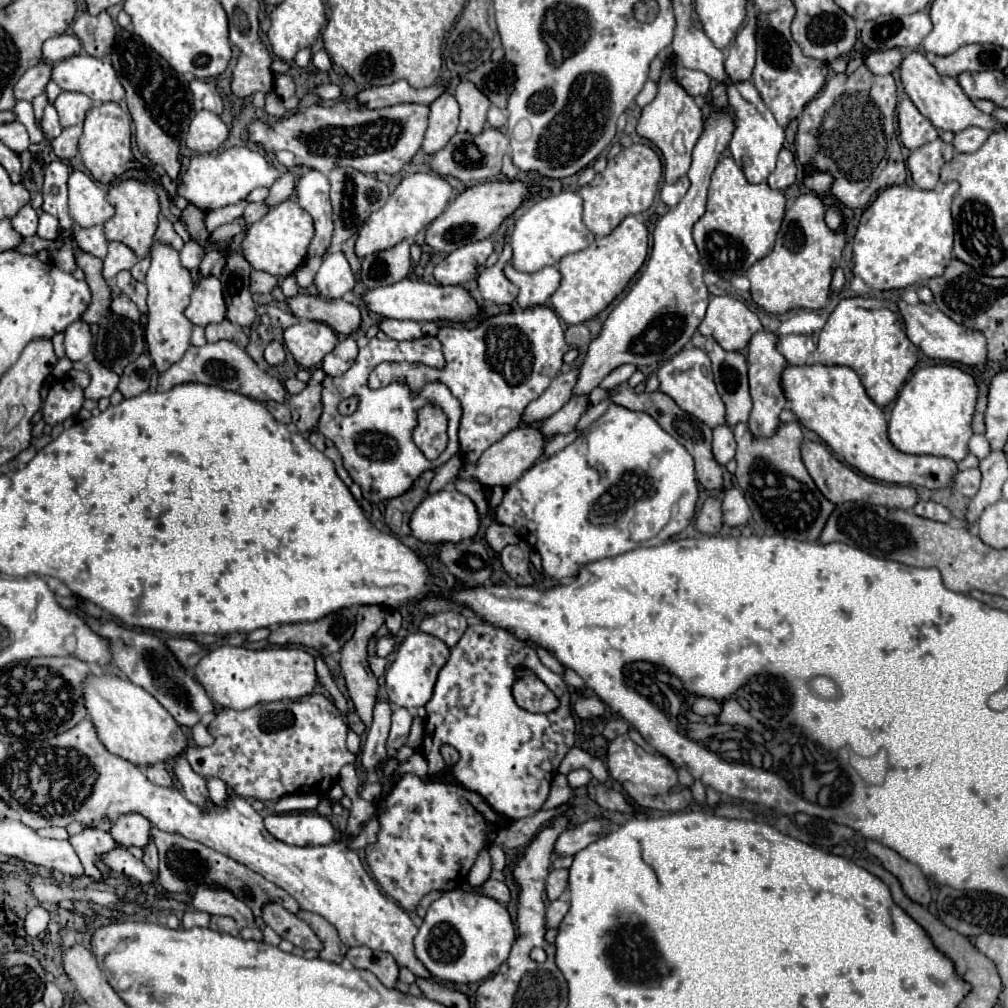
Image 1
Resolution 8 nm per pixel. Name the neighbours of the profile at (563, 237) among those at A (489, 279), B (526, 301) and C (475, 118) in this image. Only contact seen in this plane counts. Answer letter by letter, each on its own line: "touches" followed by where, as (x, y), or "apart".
A: touches (511, 249)
B: touches (530, 272)
C: apart

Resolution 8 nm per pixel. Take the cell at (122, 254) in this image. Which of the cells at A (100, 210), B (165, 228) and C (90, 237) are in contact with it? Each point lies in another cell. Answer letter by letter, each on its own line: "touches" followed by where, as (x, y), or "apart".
A: apart
B: apart
C: touches (107, 250)

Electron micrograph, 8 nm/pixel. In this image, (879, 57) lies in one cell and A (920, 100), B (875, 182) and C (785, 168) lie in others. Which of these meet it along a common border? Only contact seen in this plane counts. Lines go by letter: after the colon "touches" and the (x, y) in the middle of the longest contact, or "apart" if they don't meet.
A: touches (901, 60)
B: touches (873, 72)
C: apart

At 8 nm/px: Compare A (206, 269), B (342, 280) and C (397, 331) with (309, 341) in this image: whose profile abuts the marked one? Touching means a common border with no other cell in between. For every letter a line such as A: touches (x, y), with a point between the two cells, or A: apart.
A: apart
B: apart
C: apart

